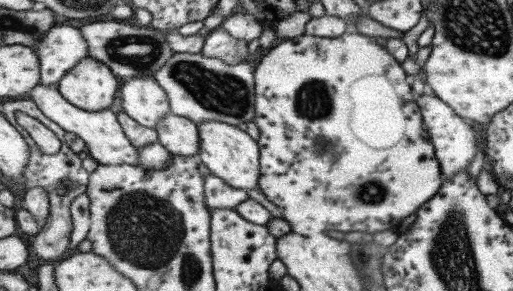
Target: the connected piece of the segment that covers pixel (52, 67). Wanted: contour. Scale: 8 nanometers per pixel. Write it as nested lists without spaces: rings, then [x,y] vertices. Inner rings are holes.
[[[53,25],[35,47],[41,56],[41,83],[59,88],[62,78],[83,58],[91,58],[91,47],[80,28]]]

